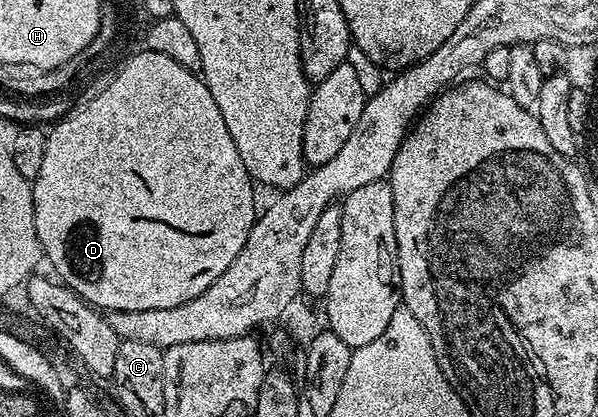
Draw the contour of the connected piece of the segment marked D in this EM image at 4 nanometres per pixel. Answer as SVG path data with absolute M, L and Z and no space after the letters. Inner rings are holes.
M140 49L85 107L78 108L73 115L65 114L51 130L47 132L42 170L36 179L31 180L34 225L43 258L52 262L59 282L65 283L75 295L81 295L92 307L107 313L134 309L174 309L174 305L186 305L186 301L194 301L198 293L206 293L206 289L210 289L210 285L214 285L214 281L218 281L218 277L230 269L230 261L242 253L246 237L250 237L250 229L256 223L257 188L246 173L246 165L242 165L242 157L238 157L238 145L234 145L234 137L230 137L230 129L226 129L226 121L222 121L218 105L214 105L210 89L193 68L178 65L178 61L173 61L171 57L162 57L162 53Z

